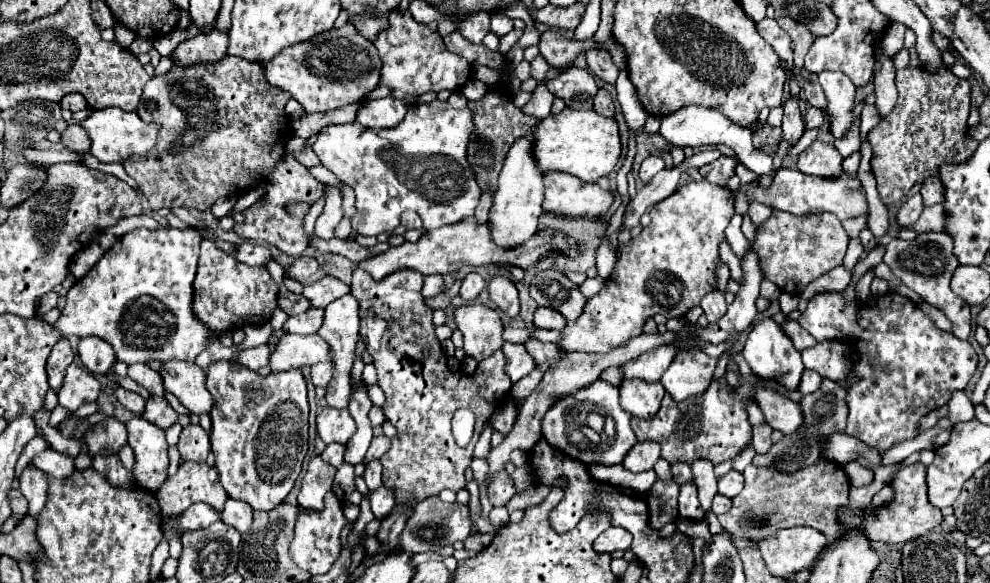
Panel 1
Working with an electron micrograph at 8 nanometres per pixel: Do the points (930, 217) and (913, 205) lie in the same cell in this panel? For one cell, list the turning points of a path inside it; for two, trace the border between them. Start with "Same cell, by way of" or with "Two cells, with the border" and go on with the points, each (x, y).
Two cells, with the border (908, 227), (911, 224), (914, 224), (919, 219), (921, 212), (924, 210), (924, 207)

